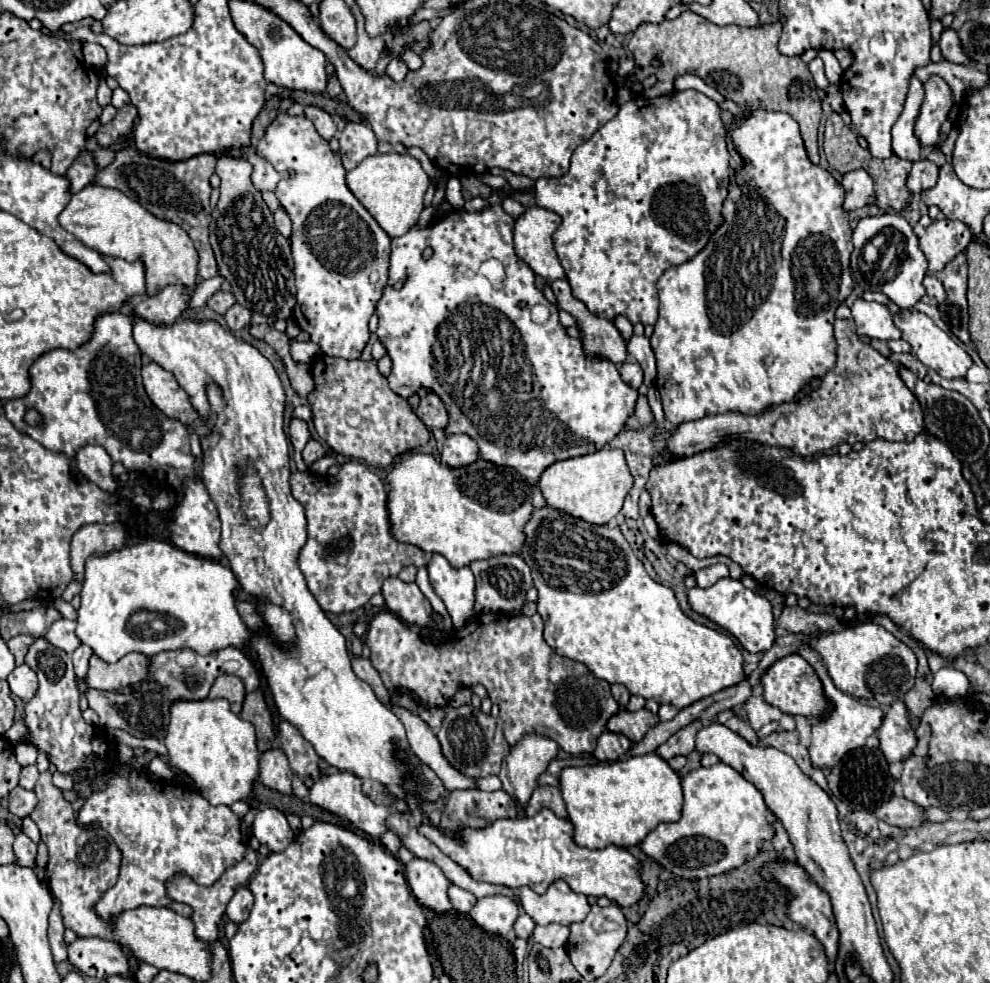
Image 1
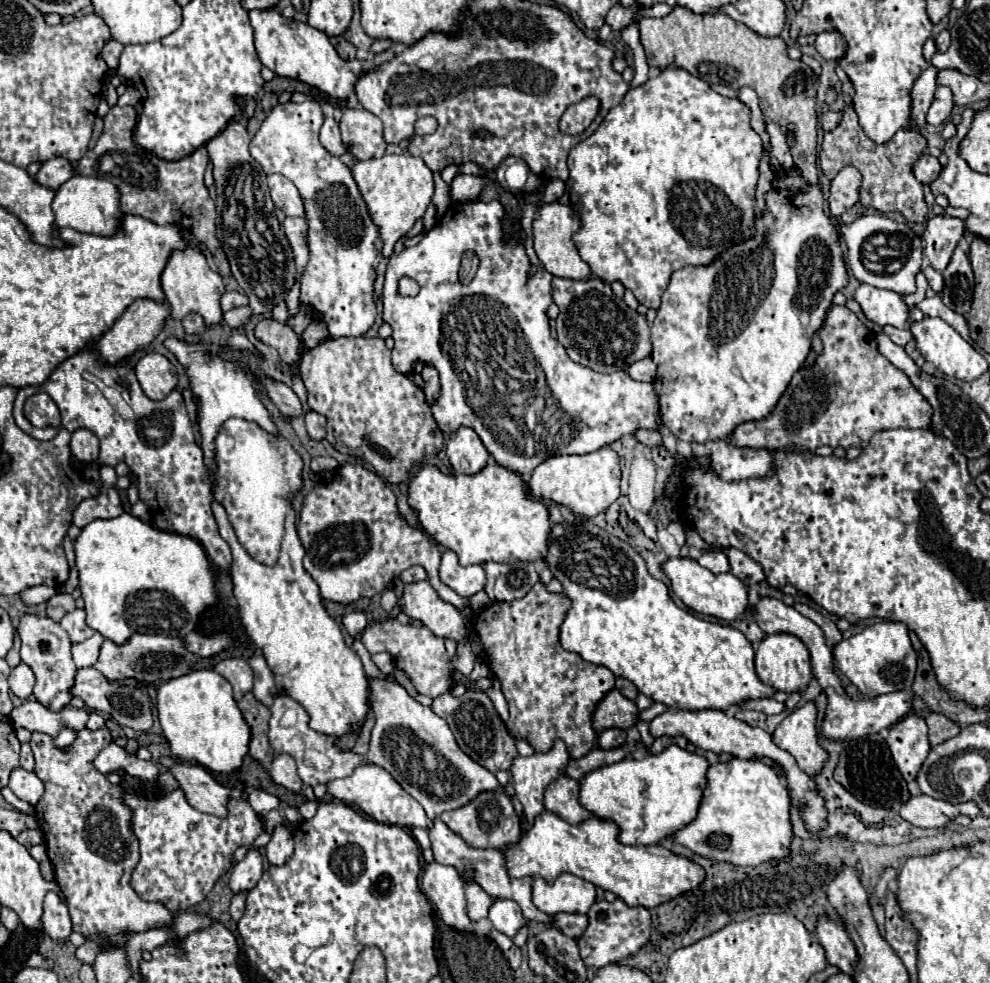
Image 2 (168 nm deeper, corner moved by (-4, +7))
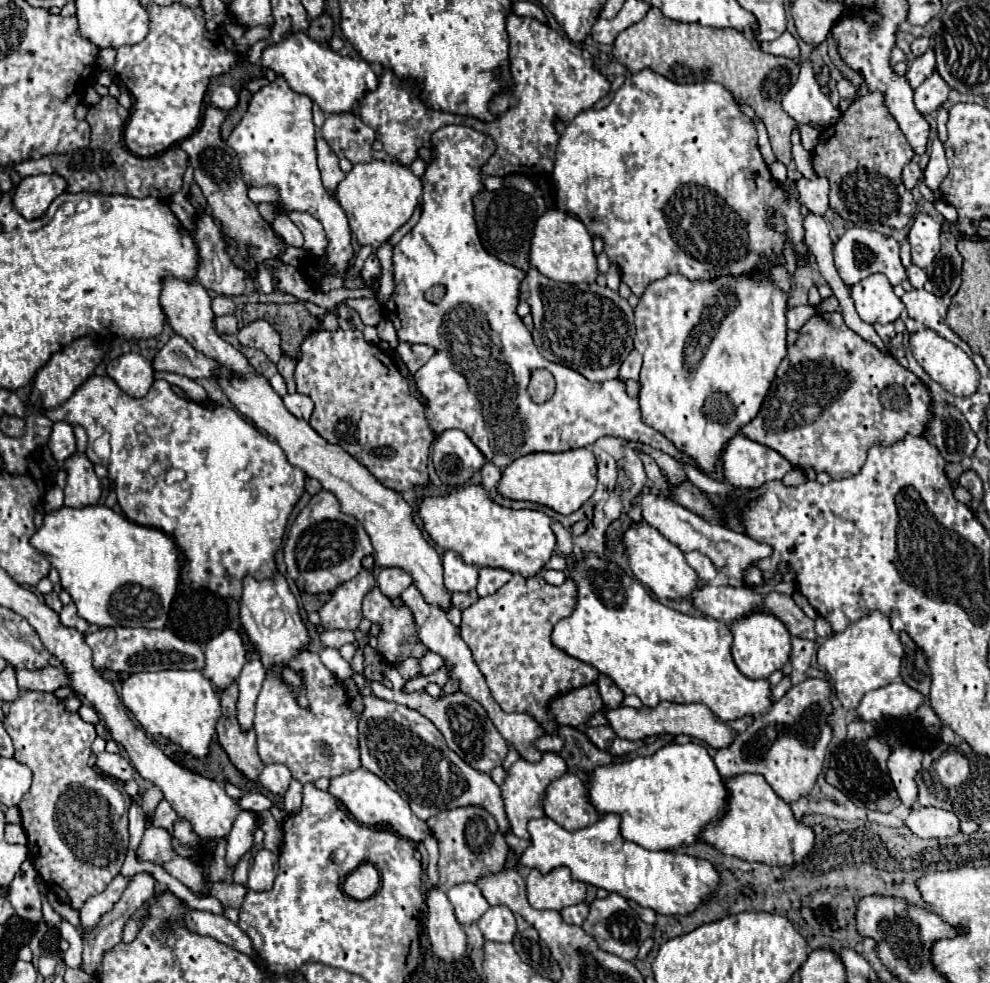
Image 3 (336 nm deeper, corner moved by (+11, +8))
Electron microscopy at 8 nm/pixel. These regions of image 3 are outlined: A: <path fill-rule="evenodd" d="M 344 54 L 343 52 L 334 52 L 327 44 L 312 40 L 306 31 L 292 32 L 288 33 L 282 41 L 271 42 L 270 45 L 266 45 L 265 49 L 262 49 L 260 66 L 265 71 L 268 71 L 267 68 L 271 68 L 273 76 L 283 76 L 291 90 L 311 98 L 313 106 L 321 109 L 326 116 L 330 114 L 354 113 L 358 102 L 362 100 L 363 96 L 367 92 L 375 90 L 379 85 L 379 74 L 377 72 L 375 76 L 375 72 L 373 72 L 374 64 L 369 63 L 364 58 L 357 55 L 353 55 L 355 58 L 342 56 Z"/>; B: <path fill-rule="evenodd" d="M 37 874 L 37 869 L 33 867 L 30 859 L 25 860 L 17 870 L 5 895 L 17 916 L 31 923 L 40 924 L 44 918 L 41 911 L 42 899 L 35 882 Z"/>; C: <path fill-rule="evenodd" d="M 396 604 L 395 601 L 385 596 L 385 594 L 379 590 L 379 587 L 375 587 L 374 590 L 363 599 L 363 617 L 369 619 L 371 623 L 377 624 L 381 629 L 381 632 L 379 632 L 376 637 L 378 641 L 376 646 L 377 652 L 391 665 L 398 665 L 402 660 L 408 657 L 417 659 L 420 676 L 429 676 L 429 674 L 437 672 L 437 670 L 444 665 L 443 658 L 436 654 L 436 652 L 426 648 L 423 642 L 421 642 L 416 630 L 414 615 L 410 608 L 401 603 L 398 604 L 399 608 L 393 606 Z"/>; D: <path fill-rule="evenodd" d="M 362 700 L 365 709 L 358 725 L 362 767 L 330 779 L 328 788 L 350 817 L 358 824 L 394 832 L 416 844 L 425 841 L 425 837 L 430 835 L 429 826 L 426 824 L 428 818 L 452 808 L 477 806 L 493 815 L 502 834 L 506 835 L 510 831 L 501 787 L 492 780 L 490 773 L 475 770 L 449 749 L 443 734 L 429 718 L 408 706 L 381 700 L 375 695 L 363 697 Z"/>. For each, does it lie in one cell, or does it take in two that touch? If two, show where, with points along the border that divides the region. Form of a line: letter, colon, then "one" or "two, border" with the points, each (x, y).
A: one
B: one
C: one
D: two, border (362, 767), (378, 775), (408, 804), (410, 809), (421, 820), (425, 821)

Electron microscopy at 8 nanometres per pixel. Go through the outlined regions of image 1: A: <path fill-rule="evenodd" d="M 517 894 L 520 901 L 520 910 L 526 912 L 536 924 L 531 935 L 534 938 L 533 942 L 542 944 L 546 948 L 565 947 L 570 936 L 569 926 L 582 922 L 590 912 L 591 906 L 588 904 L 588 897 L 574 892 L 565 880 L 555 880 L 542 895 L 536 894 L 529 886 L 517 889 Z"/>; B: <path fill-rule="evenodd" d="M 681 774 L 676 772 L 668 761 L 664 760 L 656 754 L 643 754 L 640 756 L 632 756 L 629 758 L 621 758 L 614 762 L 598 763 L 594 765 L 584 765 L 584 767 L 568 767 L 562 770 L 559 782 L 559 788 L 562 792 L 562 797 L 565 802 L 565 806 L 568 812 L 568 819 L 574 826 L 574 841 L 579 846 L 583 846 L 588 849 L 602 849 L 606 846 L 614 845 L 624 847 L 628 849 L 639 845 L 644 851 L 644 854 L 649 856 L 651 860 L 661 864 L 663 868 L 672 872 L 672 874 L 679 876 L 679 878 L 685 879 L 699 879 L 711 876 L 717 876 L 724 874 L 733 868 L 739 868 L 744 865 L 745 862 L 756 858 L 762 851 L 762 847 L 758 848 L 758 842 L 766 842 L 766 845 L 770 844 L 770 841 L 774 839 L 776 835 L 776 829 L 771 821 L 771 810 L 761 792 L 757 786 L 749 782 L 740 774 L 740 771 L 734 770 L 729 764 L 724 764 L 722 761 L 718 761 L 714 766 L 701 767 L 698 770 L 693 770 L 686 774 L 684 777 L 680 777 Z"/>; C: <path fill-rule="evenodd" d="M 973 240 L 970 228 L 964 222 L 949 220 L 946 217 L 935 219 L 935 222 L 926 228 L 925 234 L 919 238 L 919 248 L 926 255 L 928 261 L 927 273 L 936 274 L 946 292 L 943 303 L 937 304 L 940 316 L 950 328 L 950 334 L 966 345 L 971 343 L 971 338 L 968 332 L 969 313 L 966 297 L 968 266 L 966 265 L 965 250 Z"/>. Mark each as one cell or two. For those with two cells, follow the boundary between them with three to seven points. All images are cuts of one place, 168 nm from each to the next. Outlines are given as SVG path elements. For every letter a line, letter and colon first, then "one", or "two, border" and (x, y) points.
A: two, border (536, 925), (556, 922), (568, 926)
B: two, border (681, 778), (683, 794), (681, 815), (676, 821), (660, 823), (639, 845)
C: two, border (964, 252), (958, 253), (936, 274)

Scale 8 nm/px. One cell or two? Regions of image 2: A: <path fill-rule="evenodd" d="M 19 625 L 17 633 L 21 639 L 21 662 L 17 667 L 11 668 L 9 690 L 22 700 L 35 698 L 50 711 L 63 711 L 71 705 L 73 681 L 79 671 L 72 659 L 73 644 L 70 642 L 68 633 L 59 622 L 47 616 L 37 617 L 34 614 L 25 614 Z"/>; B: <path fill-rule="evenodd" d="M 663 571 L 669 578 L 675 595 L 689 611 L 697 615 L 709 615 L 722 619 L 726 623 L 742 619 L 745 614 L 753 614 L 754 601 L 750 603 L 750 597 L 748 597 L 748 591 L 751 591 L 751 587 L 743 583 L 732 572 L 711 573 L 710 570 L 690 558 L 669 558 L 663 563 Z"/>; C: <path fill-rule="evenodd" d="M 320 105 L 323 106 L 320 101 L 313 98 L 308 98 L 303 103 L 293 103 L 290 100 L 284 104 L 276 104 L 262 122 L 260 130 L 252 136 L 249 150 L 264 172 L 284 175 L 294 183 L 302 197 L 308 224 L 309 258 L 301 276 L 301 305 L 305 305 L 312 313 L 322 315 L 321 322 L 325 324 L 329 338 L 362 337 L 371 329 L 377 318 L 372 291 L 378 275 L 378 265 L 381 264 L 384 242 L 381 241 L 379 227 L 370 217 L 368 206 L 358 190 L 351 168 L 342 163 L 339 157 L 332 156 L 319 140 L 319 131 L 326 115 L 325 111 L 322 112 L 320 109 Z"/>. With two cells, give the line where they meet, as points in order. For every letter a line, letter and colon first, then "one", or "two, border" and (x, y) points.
A: two, border (20, 662), (25, 663), (35, 677), (35, 684), (32, 689), (33, 697)
B: one
C: one

